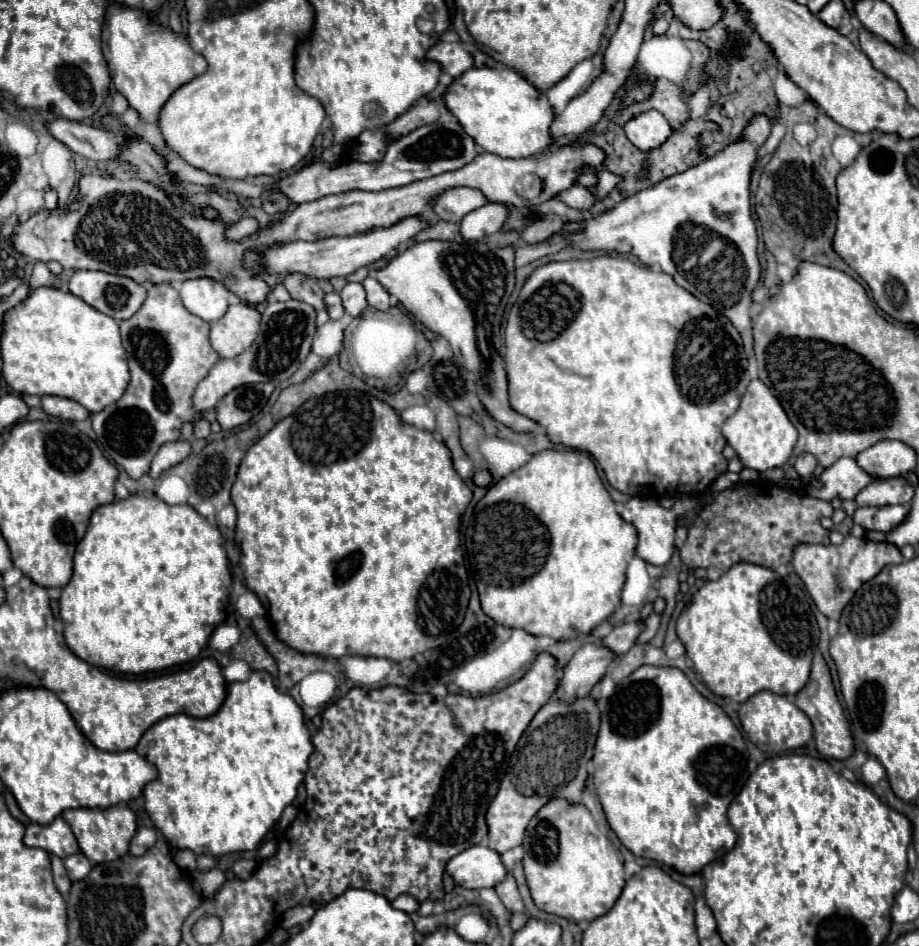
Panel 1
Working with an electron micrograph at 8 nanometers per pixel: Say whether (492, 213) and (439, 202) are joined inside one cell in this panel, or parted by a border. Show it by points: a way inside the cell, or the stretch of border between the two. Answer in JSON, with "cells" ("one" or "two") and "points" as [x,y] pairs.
{"cells":"two","points":[[459,224],[468,213],[491,202]]}

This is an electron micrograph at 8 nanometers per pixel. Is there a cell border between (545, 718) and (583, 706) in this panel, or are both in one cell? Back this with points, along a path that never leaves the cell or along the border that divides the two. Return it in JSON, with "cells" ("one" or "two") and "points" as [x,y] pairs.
{"cells":"one","points":[[546,713]]}

